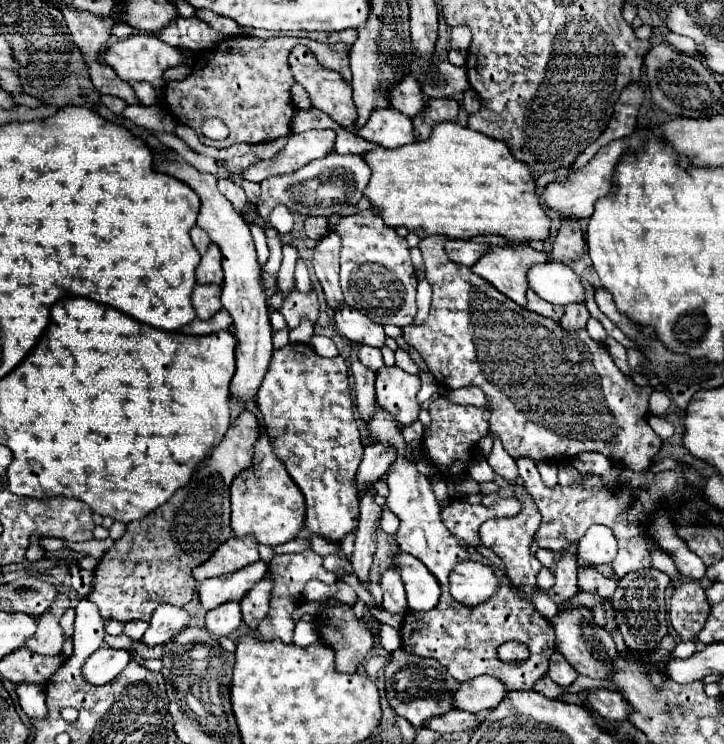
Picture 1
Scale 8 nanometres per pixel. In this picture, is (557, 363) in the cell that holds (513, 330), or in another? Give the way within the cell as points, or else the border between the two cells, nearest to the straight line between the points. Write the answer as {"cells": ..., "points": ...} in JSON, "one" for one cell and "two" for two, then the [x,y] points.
{"cells":"one","points":[[552,353]]}

